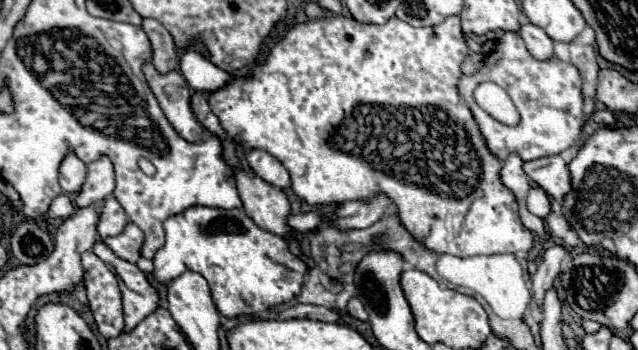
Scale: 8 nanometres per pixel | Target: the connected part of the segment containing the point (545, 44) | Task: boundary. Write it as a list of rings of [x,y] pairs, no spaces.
[[[524,22],[522,28],[518,30],[520,38],[524,40],[528,52],[538,58],[538,60],[546,60],[550,56],[554,56],[554,48],[552,48],[552,40],[550,36],[546,36],[546,32],[530,22]]]

